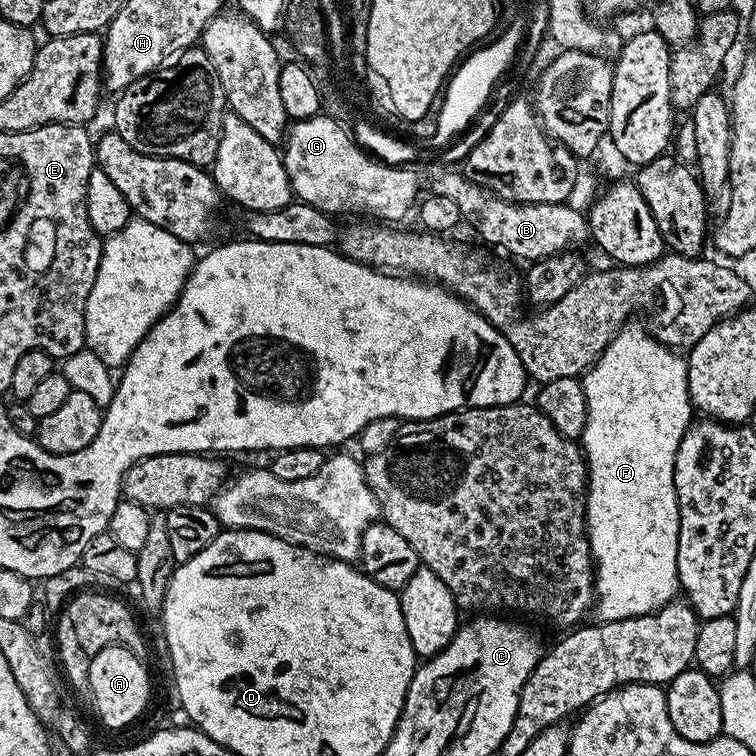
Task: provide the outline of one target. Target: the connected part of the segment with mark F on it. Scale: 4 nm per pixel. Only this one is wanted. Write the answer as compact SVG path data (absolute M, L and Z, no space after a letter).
M629 322L616 333L615 338L606 346L606 350L584 373L582 383L586 394L586 426L582 437L582 451L588 465L588 486L584 502L584 519L588 529L588 545L592 551L594 565L594 616L597 621L621 620L634 618L656 612L669 604L677 595L680 579L678 578L678 530L680 529L680 511L678 498L674 490L674 462L678 454L678 446L682 442L684 432L694 420L694 409L688 398L688 361L679 351L667 348L659 340L655 340L643 323Z

